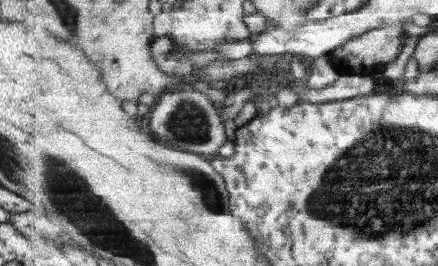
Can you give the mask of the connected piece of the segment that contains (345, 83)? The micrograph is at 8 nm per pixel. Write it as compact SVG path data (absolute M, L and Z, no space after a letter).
M342 74L340 79L324 89L309 89L300 95L299 101L315 104L354 99L376 94L376 81L370 74Z

